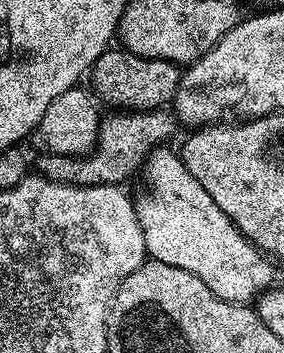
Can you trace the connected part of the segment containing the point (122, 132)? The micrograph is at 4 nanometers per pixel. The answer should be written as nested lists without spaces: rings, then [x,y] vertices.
[[[125,109],[115,110],[110,116],[103,118],[98,124],[98,141],[96,150],[93,153],[84,155],[52,155],[42,153],[38,159],[37,174],[43,175],[46,179],[51,179],[64,185],[76,185],[77,187],[91,187],[92,185],[112,185],[113,187],[125,184],[125,179],[130,179],[134,175],[134,170],[141,168],[146,160],[146,156],[155,147],[161,147],[174,135],[174,130],[180,127],[179,120],[175,118],[169,110],[155,109],[152,111],[127,111]]]

